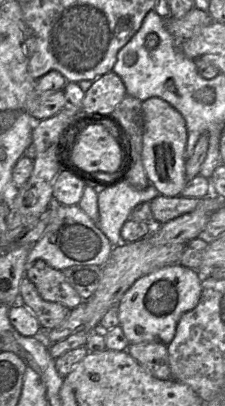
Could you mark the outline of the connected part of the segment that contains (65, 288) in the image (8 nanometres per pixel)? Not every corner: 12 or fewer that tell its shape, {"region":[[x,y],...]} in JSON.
{"region":[[28,266],[45,301],[69,310],[83,301],[60,270]]}

